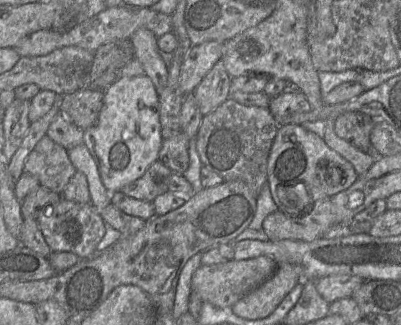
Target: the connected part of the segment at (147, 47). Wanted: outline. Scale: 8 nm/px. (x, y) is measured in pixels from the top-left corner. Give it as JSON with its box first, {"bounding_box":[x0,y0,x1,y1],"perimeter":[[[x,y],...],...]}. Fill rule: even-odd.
{"bounding_box":[131,28,169,96],"perimeter":[[[140,28],[134,32],[131,42],[134,47],[135,58],[143,66],[160,96],[167,86],[169,70],[159,54],[157,37],[148,29]]]}

